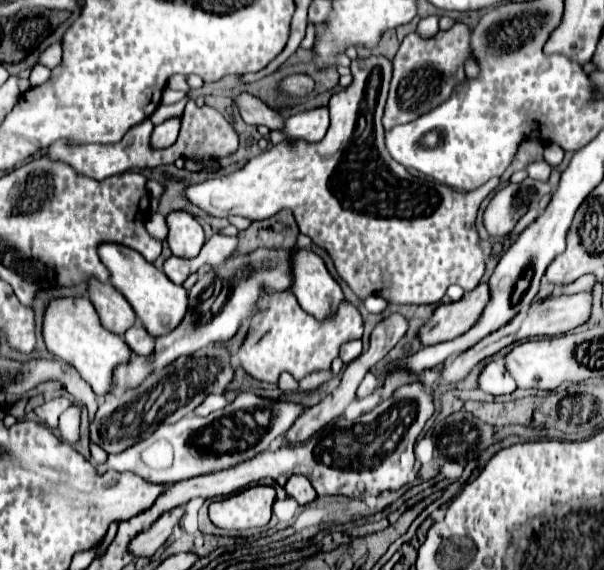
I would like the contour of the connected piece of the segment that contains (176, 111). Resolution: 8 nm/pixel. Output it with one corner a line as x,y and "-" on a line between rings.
186,96
181,101
173,105
160,104
158,109
156,109
149,119
154,125
158,125
170,117
181,117
188,101
189,98

